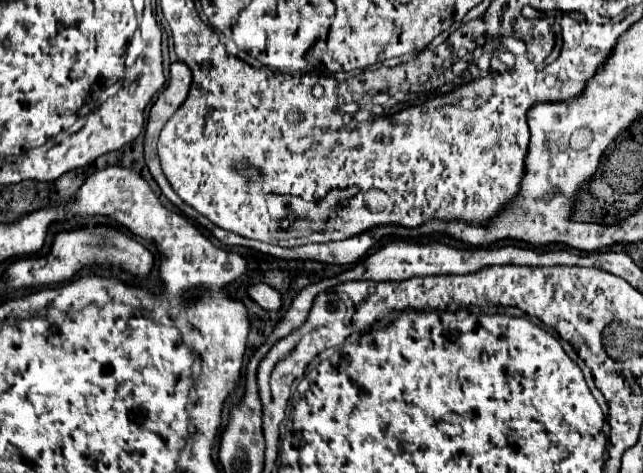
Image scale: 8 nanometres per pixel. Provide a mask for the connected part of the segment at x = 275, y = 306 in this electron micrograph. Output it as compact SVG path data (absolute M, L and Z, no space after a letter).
M253 284L247 288L247 294L265 310L279 310L281 308L281 294L279 290L267 284Z

